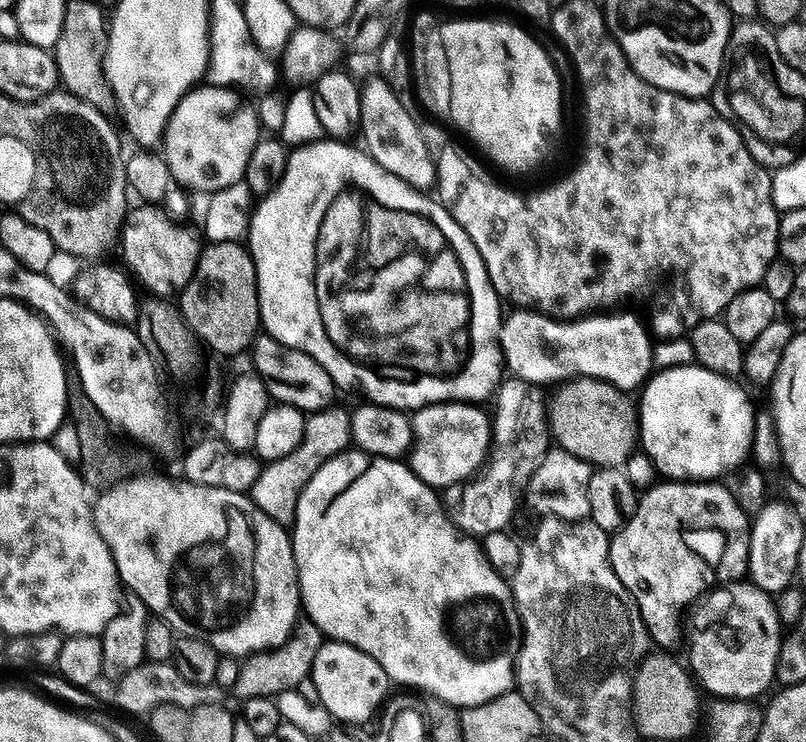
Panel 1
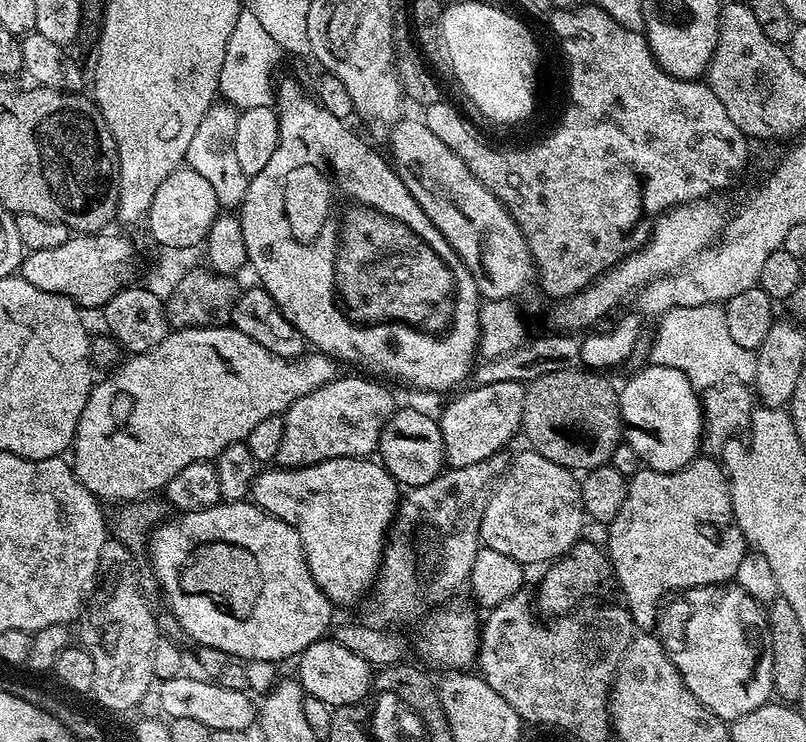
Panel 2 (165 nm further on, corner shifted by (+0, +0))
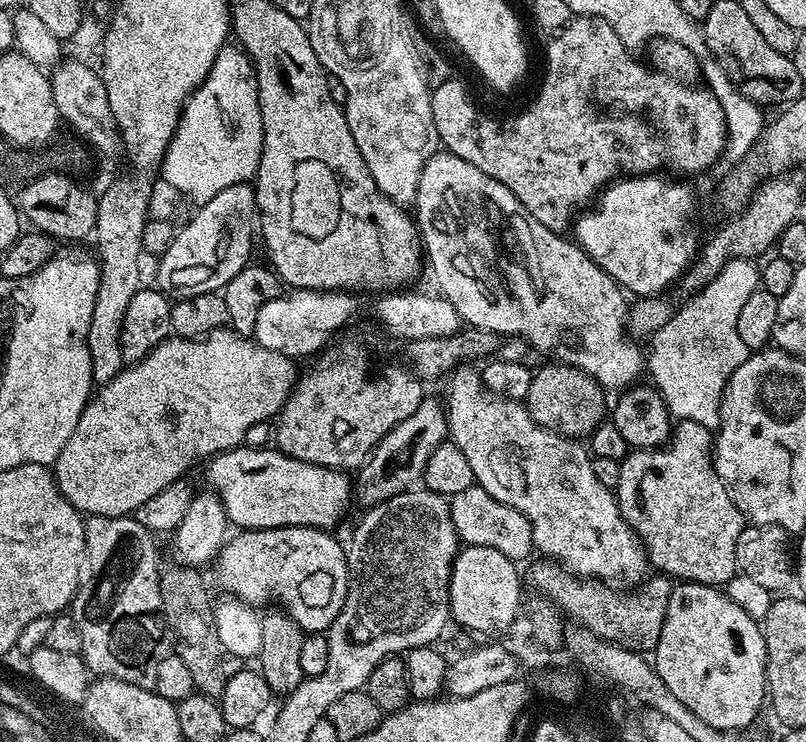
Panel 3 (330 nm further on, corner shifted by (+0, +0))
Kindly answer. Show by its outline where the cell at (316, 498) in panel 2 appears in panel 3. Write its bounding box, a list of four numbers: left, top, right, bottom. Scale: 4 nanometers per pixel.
[206,446,354,530]

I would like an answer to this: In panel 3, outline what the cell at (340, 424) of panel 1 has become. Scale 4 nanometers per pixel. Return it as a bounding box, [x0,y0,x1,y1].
[274,340,426,470]

